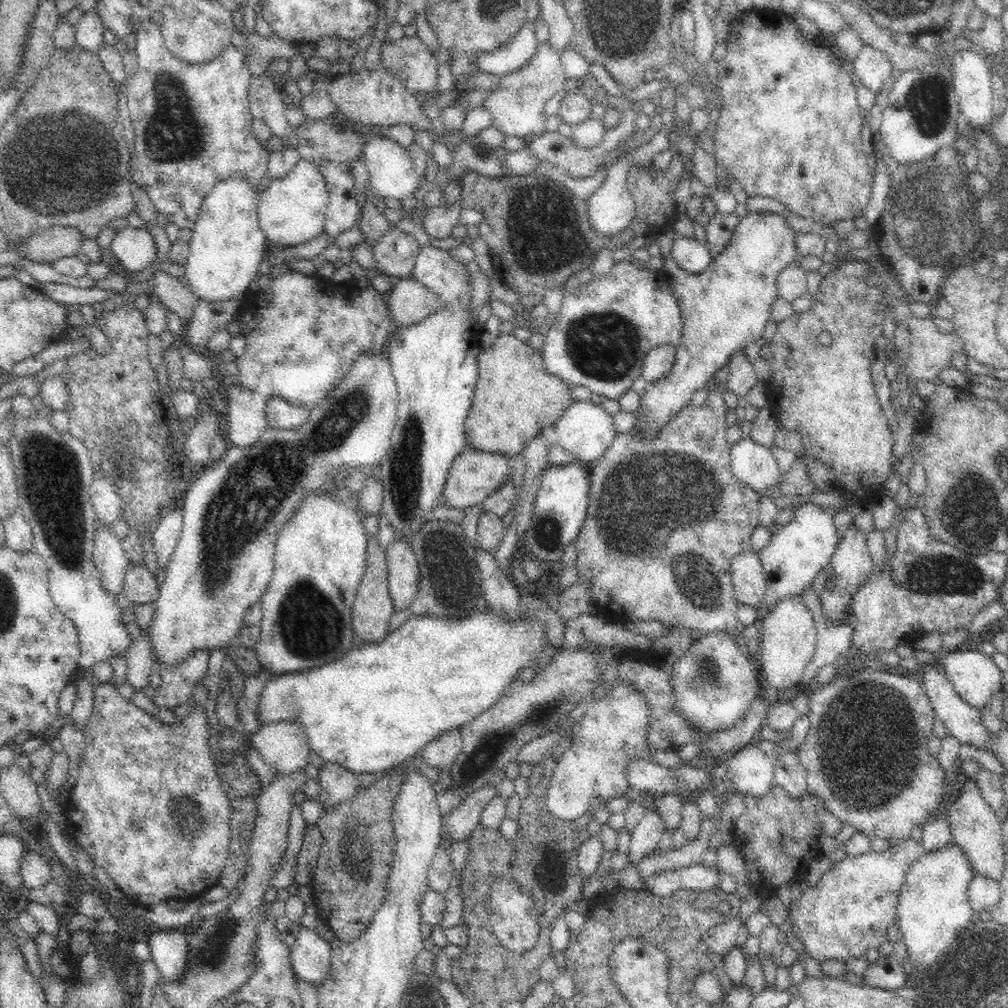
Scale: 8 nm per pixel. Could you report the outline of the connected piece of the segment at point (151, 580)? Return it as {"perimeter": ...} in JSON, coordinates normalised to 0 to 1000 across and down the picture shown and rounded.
{"perimeter":[[[128,559],[123,571],[122,587],[129,598],[153,598],[159,589],[160,579],[145,561]]]}

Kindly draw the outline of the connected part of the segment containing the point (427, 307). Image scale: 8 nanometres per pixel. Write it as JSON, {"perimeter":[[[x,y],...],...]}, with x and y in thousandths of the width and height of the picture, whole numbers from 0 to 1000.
{"perimeter":[[[410,276],[392,278],[383,297],[386,313],[394,326],[415,321],[437,306],[437,297],[431,290]]]}

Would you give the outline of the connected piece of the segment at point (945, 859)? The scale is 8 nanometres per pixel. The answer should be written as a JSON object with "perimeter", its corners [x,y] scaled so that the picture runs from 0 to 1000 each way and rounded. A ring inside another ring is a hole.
{"perimeter":[[[944,834],[944,837],[937,843],[925,845],[925,847],[916,847],[912,853],[901,864],[895,887],[890,900],[890,921],[891,929],[897,934],[899,943],[904,953],[906,962],[921,962],[925,956],[931,956],[933,950],[943,945],[950,934],[952,925],[956,924],[968,912],[968,908],[962,900],[959,889],[961,876],[965,871],[965,862],[955,847],[955,843]]]}

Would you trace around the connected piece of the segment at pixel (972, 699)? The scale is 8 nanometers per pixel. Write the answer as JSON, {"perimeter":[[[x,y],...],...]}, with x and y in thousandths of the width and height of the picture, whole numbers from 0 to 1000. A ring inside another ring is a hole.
{"perimeter":[[[956,644],[936,648],[932,656],[948,688],[972,706],[979,696],[994,686],[994,667],[985,652],[974,646]]]}

